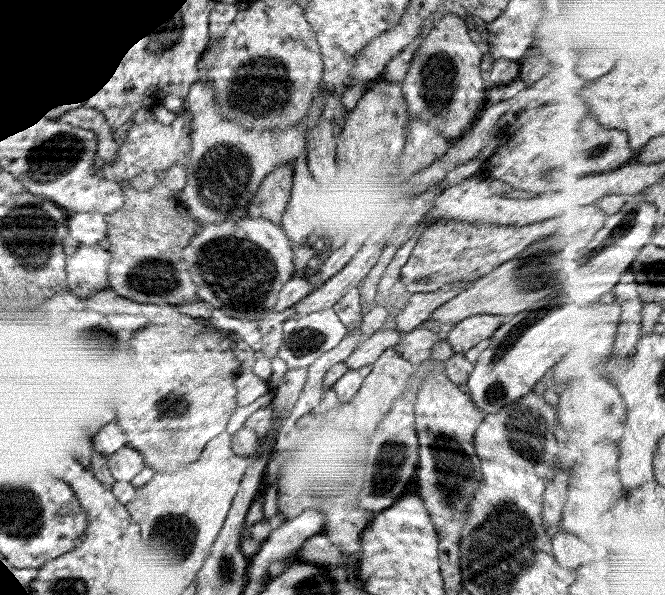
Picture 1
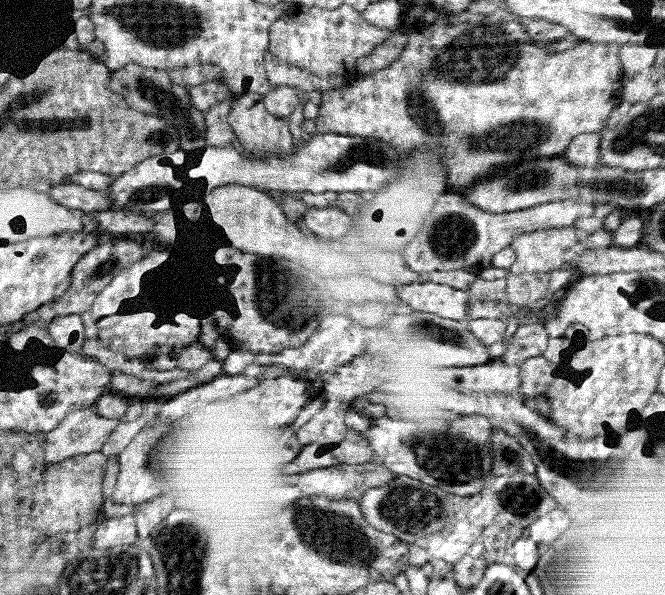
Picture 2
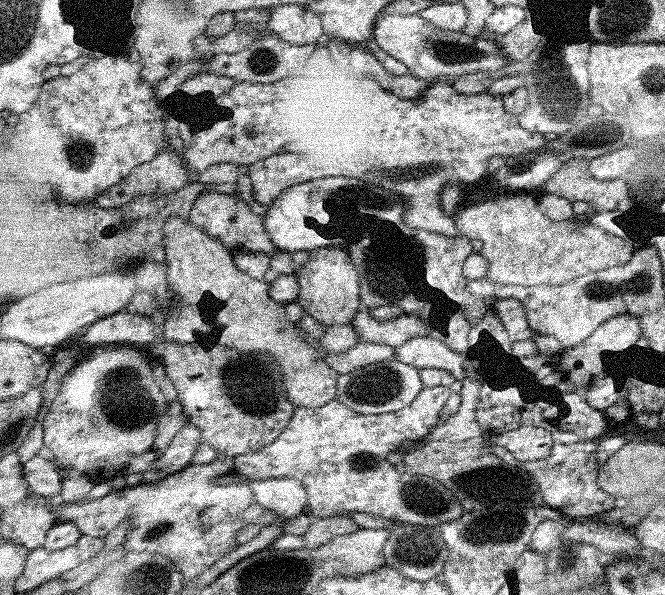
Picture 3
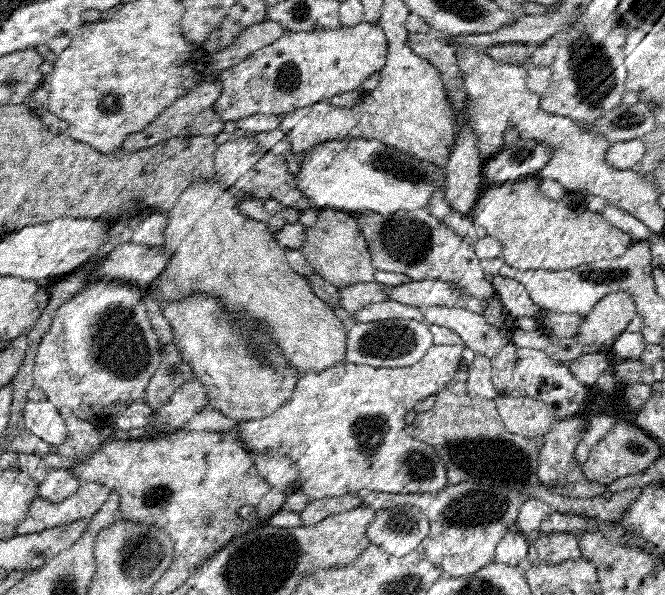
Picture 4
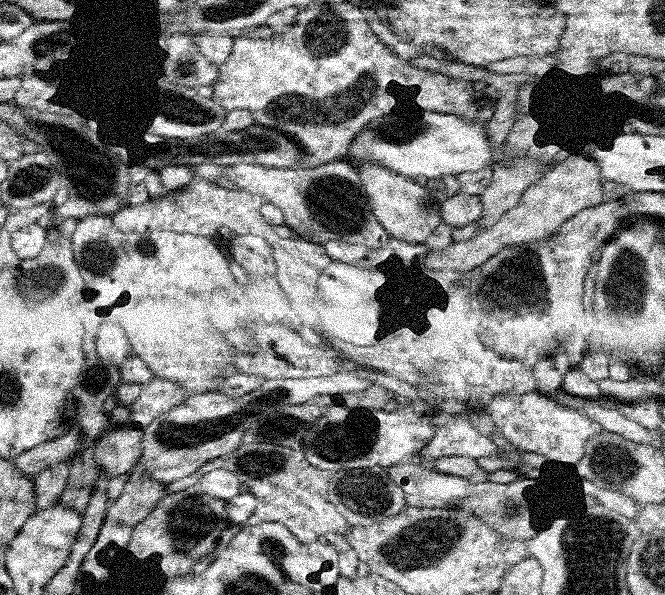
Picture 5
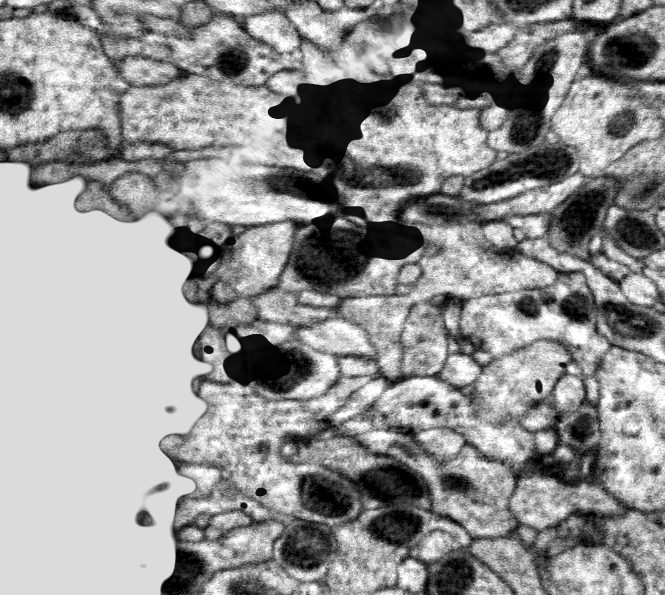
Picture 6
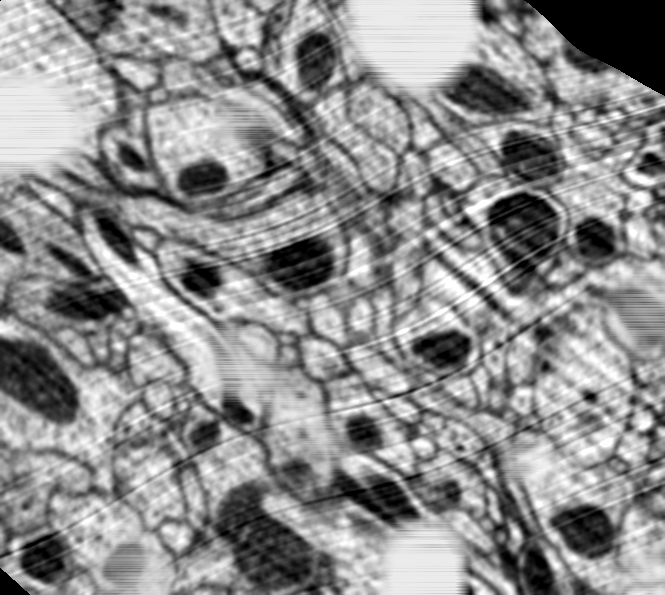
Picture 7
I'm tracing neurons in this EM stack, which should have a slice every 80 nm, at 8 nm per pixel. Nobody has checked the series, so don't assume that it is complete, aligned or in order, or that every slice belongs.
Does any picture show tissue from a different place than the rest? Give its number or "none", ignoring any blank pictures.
none

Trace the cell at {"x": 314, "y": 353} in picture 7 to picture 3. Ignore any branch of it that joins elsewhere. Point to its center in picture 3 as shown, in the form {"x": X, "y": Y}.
{"x": 367, "y": 326}

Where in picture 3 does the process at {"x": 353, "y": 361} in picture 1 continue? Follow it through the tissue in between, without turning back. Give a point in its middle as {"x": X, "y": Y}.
{"x": 428, "y": 352}

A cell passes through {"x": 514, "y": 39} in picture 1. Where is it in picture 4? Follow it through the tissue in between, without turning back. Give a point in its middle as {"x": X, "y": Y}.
{"x": 45, "y": 515}

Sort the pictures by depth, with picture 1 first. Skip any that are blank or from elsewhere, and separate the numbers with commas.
1, 7, 2, 5, 6, 3, 4

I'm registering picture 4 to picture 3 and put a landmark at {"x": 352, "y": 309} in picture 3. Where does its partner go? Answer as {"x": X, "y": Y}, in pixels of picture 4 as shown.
{"x": 363, "y": 269}

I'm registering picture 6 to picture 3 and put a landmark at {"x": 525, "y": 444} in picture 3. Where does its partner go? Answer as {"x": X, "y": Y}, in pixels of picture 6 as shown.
{"x": 436, "y": 448}

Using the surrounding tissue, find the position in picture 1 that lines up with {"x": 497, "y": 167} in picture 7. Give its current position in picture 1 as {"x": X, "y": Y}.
{"x": 260, "y": 205}

